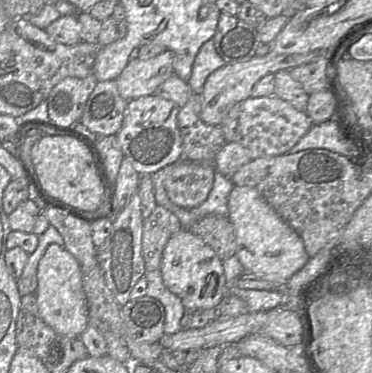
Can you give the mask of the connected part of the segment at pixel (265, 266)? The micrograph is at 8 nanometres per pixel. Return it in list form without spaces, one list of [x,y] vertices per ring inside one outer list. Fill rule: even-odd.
[[[234,185],[228,199],[228,217],[236,237],[235,257],[245,272],[275,284],[286,284],[309,260],[301,237],[254,187]]]

